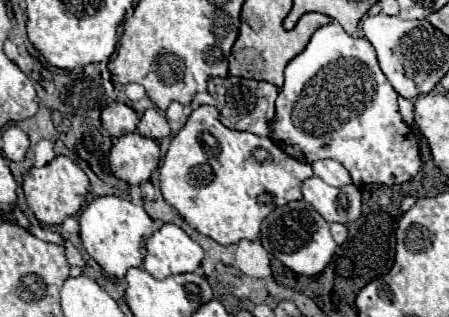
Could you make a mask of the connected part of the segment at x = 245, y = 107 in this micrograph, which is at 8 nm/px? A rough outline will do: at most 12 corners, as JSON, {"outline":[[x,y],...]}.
{"outline":[[212,77],[228,129],[270,135],[278,89],[268,81]]}

